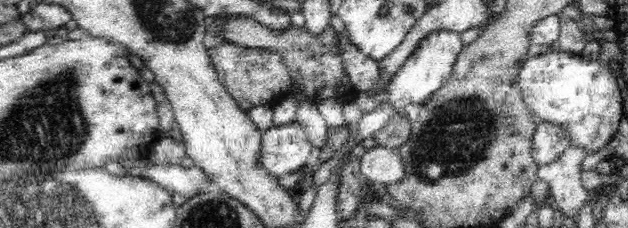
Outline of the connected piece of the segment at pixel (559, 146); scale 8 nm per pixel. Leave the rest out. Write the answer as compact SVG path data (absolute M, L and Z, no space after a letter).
M537 121L532 149L532 157L536 159L537 166L556 161L570 146L571 138L561 126L547 121Z

